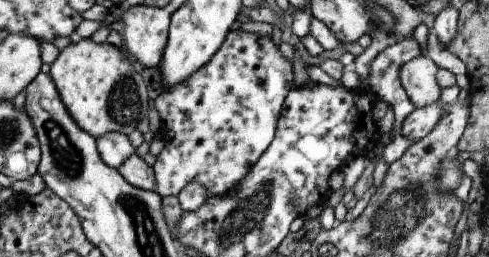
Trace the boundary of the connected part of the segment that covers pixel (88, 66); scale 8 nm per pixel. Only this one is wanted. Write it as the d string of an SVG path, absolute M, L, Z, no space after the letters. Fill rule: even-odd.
M72 38L61 43L61 51L53 63L49 65L50 79L57 91L59 100L70 119L88 135L93 138L101 138L105 133L116 132L129 136L137 125L146 119L148 115L148 97L142 78L133 70L131 60L127 59L118 46L97 44L93 41L80 38Z

